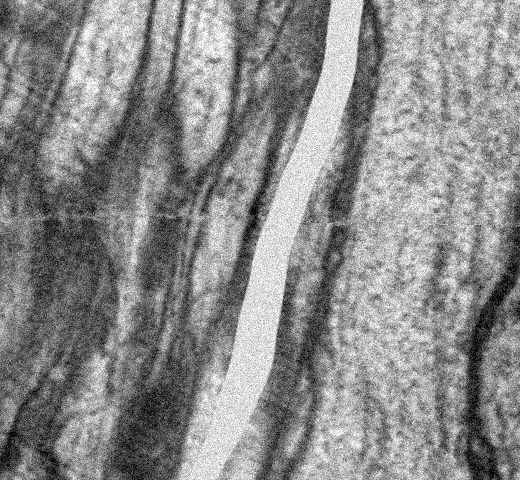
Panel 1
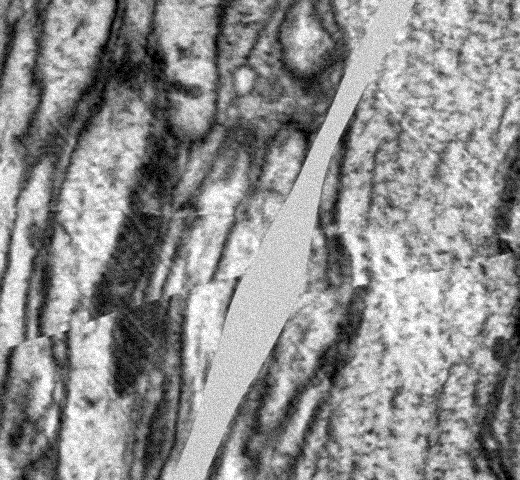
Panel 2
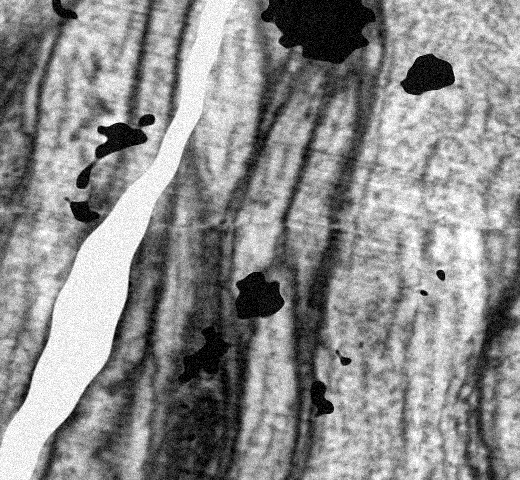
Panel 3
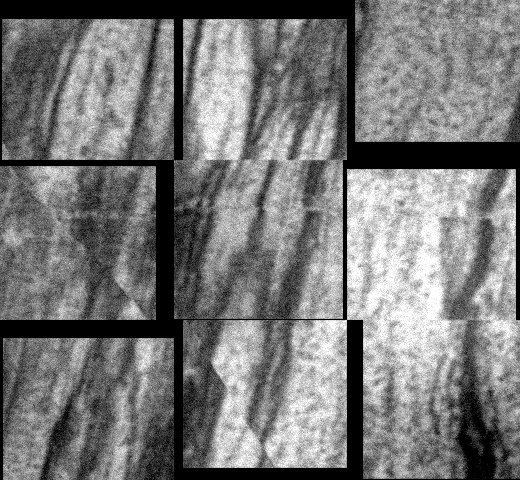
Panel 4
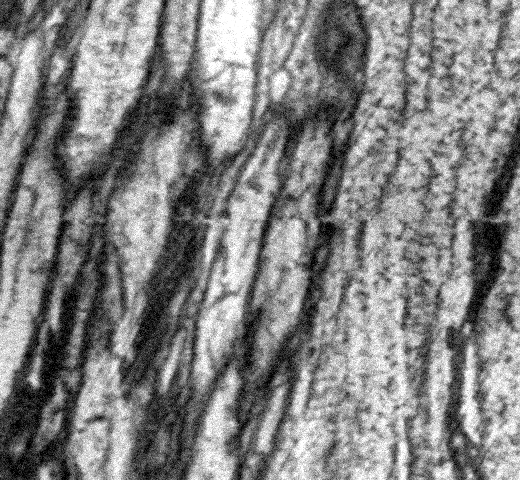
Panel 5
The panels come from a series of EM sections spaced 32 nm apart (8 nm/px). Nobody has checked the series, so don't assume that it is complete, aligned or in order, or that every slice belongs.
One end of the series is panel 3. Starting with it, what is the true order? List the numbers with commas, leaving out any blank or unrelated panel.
3, 4, 1, 5, 2

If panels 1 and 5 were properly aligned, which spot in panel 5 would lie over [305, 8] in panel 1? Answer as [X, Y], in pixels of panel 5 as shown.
[321, 12]

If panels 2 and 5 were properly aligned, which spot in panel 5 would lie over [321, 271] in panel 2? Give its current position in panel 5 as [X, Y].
[309, 257]

